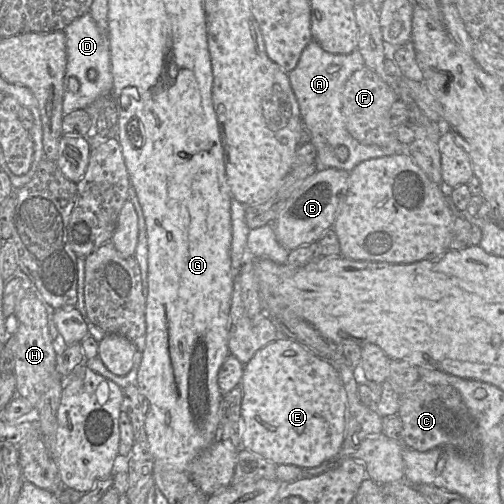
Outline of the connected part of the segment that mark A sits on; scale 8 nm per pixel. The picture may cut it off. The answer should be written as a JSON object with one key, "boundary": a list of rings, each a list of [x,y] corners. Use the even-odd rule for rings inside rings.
{"boundary":[[[311,40],[302,51],[295,69],[288,73],[299,105],[301,119],[311,132],[310,143],[317,150],[316,164],[318,168],[336,168],[350,173],[365,160],[396,154],[395,150],[362,144],[347,130],[342,112],[344,86],[351,75],[364,66],[363,56],[357,49],[350,54],[332,54],[323,50],[315,40]],[[340,145],[346,146],[349,150],[346,161],[340,161],[335,154],[336,147]]]}

